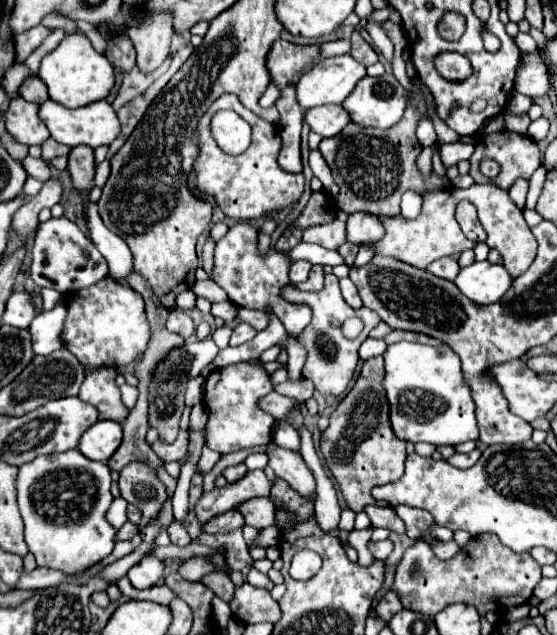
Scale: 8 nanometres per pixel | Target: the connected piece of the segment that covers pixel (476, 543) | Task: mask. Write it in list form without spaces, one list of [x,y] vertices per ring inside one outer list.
[[[476,534],[450,560],[436,558],[432,548],[424,540],[418,540],[404,552],[396,570],[392,590],[398,592],[404,608],[428,616],[438,614],[454,602],[472,604],[484,616],[496,610],[498,614],[504,614],[510,608],[526,604],[532,598],[532,590],[540,580],[540,566],[528,552],[516,554],[514,550],[498,542],[496,534]]]

